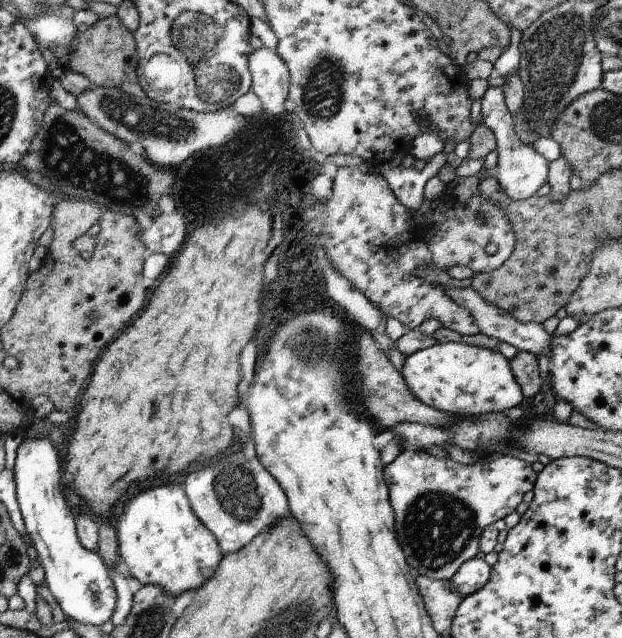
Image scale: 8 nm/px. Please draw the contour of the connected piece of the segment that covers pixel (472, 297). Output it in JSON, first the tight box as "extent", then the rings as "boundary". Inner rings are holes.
{"extent":[443,286,552,357],"boundary":[[[443,286],[443,288],[459,306],[471,311],[475,322],[479,325],[481,333],[485,333],[488,337],[493,336],[493,338],[497,338],[500,342],[507,342],[511,344],[511,346],[515,346],[519,351],[525,351],[535,356],[546,354],[550,357],[552,335],[543,329],[542,324],[534,322],[523,323],[521,320],[517,320],[513,315],[503,311],[502,308],[489,304],[479,293],[476,293],[472,287],[457,288]]]}

